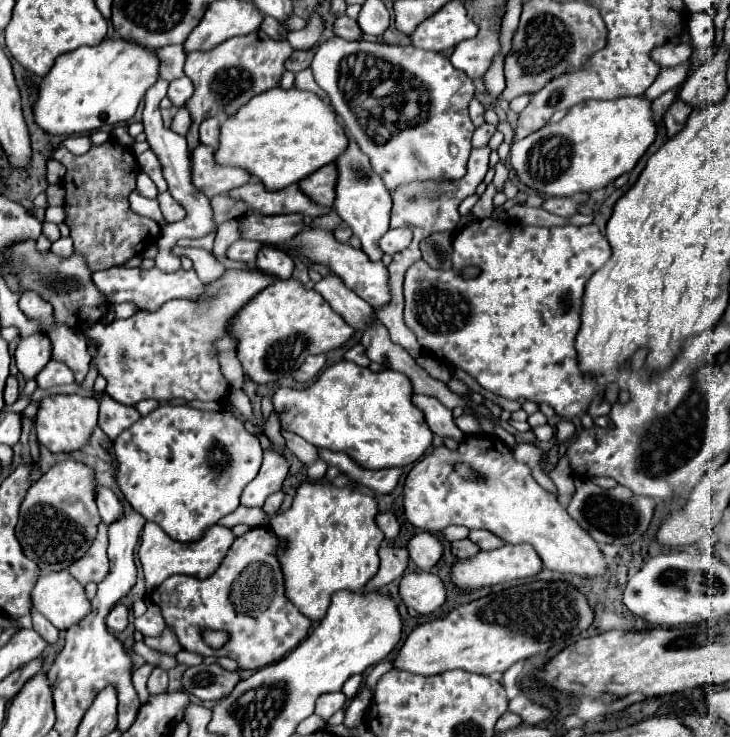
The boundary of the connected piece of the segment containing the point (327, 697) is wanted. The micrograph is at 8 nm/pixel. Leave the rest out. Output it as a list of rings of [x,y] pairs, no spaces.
[[[325,693],[317,699],[315,715],[319,715],[323,721],[329,721],[329,717],[339,709],[343,709],[345,705],[347,705],[347,697],[343,693]]]

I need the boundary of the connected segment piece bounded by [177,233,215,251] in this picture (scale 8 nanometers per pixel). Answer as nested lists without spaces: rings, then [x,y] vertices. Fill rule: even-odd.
[[[209,233],[209,235],[199,237],[199,239],[179,239],[177,245],[179,247],[201,247],[205,251],[211,251],[213,249],[213,239],[215,239],[215,235]]]

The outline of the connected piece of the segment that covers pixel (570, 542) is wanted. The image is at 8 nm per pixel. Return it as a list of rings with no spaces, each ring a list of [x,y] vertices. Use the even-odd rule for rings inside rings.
[[[481,433],[481,435],[467,435],[467,441],[461,441],[457,449],[451,449],[441,445],[435,447],[429,455],[419,459],[415,467],[409,471],[403,487],[403,509],[405,509],[405,519],[429,533],[439,533],[441,529],[449,525],[463,525],[467,529],[487,529],[501,537],[505,543],[529,543],[535,547],[539,553],[543,565],[547,569],[559,571],[559,573],[577,573],[577,575],[587,575],[587,577],[597,577],[605,571],[603,563],[603,553],[599,551],[597,543],[569,517],[569,513],[561,507],[557,501],[557,495],[543,489],[531,475],[531,469],[517,461],[513,457],[513,451],[499,441],[497,435]],[[455,463],[467,463],[473,471],[479,471],[481,479],[463,479],[455,471]]]

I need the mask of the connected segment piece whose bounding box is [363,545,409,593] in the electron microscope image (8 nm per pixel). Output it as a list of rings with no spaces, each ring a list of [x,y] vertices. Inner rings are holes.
[[[385,545],[385,547],[379,549],[379,557],[381,557],[379,573],[365,585],[363,593],[379,591],[381,587],[391,583],[393,579],[401,577],[405,567],[407,567],[407,561],[409,561],[409,553],[407,553],[405,547],[389,547],[389,545]]]

